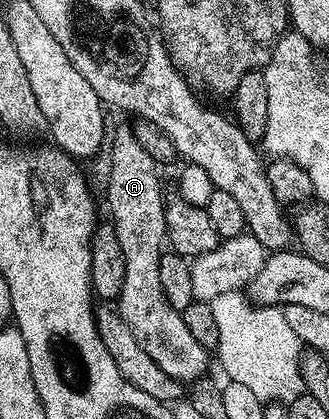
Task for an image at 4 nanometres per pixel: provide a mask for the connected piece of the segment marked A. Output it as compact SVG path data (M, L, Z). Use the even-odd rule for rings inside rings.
M122 125L109 138L108 162L112 175L104 187L106 205L110 208L109 220L120 239L124 251L124 287L116 302L116 310L128 325L136 343L164 371L183 383L193 383L207 372L212 363L211 350L196 343L188 332L181 312L168 303L164 289L160 287L160 259L166 239L166 201L162 197L160 165L140 145L133 128Z

